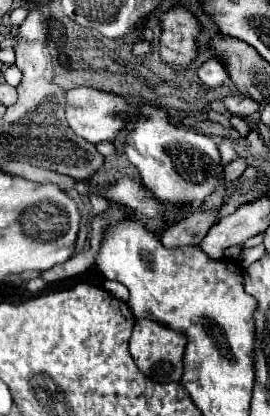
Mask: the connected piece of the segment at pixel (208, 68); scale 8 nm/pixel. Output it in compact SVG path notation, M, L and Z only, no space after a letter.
M215 58L203 62L199 68L197 68L197 76L203 84L207 84L209 88L217 88L221 86L229 76L227 76L227 70L223 68L223 64Z

